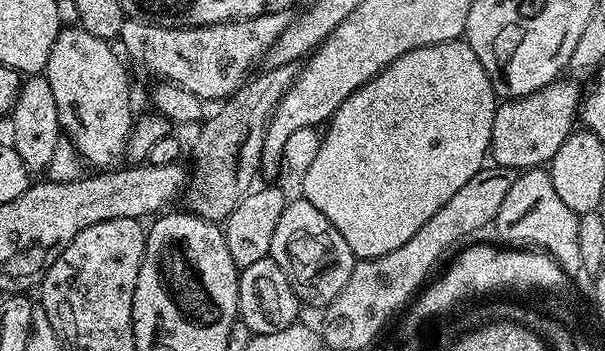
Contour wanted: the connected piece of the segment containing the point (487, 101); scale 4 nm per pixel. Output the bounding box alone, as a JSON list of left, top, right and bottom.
[300,42,499,259]

